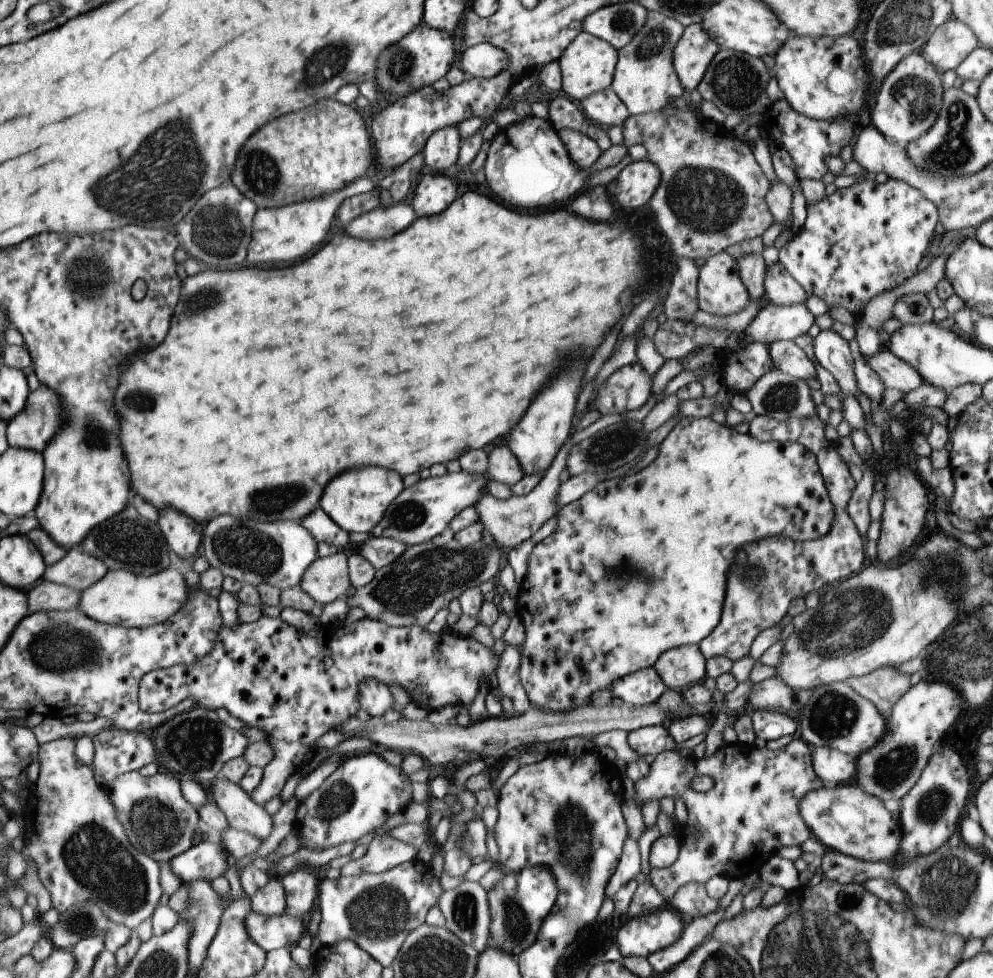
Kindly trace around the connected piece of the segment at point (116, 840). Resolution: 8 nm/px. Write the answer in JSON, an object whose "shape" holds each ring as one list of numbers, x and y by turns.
{"shape":[[66,736,52,742,47,742,46,744,39,744,37,756,37,761,40,764,39,777,31,786,29,800,24,805,24,820,32,820,33,818,34,832,32,833,32,828,30,828,30,826,26,828,26,836,23,837,23,840,26,840,26,842,21,851,22,856,24,856,25,860,32,860,32,862,34,862,34,866,36,866,36,870,38,870,38,876,40,876,44,888,50,893,51,904,60,914,66,912,72,904,98,902,98,906,102,908,110,920,114,920,114,923,118,922,118,924,124,924,124,926,128,926,129,929,134,930,135,928,138,928,138,924,140,926,144,924,144,922,150,921,154,909,159,904,158,902,160,902,160,896,162,896,163,893,162,885,160,884,160,865,159,862,156,862,153,858,144,854,144,852,138,852,138,850,128,842,126,832,124,832,124,826,120,824,120,820,118,820,118,817,116,816,116,808,114,808,114,804,110,802,107,791,96,784,93,770,85,765,84,762,78,760,74,752,76,741,76,738]]}

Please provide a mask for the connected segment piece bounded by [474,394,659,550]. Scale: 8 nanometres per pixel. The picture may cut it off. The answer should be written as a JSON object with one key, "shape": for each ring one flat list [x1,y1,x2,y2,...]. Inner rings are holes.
{"shape":[[650,396,647,402,642,406,642,408,638,408,638,410,630,410,630,412,626,412,622,414,608,414,606,416,598,418,596,422,590,424,586,428,582,430,573,431,569,440,560,448,558,454,554,458,552,464,550,464,550,468,546,469,546,472,543,474,542,480,532,488,528,494,524,496,514,496,512,495,508,499,498,499,492,496,488,491,482,492,482,496,478,498,478,502,474,504,474,508,476,508,476,512,478,512,478,520,484,525,485,531,492,534,495,542,501,548,501,550,510,550,512,548,516,548,522,544,522,542,529,540,545,522,548,522,550,518,554,518,557,516,557,512,559,511,558,506,556,506,556,498,558,498,558,492,560,492,560,474,566,468,566,460,568,458,570,449,575,444,581,442,584,439,587,439,600,430,605,429,606,427,620,423,626,420,634,420,634,421,642,421,654,408,654,405,658,402,658,396]]}

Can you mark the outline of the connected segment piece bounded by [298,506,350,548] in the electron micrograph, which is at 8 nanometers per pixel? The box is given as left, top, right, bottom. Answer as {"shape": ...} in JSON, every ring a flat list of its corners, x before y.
{"shape":[[321,506,298,522,310,531,317,542,327,542,336,548,344,548,346,544,350,543,350,533,340,528]]}

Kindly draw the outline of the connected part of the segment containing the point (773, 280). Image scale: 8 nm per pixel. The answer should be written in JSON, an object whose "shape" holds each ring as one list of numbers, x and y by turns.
{"shape":[[782,263,766,265,764,277,766,297,778,306,805,304,808,294,796,279,784,268]]}

